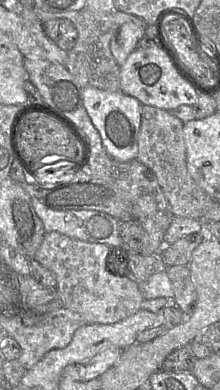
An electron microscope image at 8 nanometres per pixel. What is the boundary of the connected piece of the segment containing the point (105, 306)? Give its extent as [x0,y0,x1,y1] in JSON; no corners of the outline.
[34,231,145,324]

